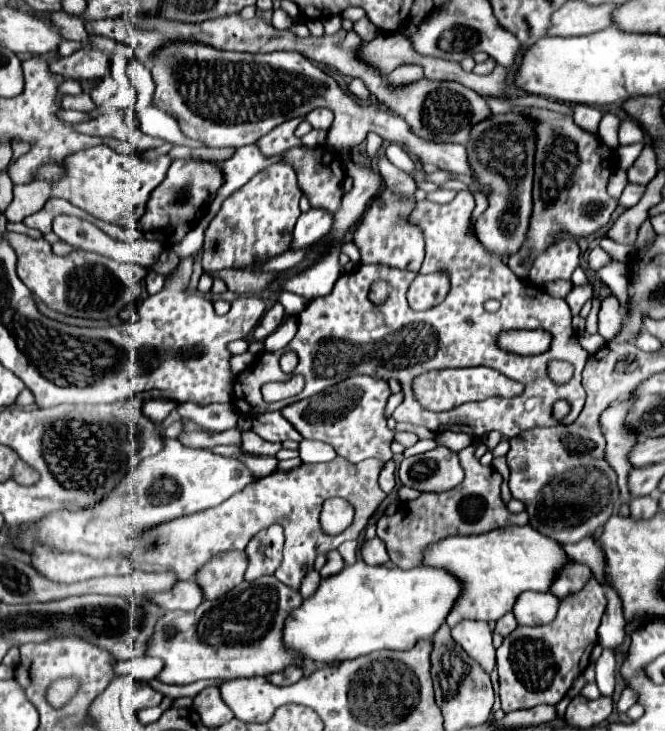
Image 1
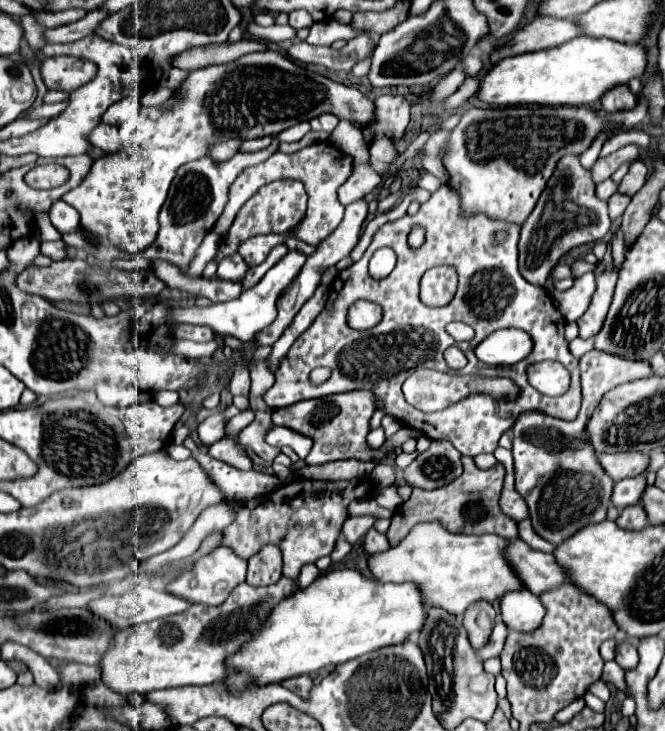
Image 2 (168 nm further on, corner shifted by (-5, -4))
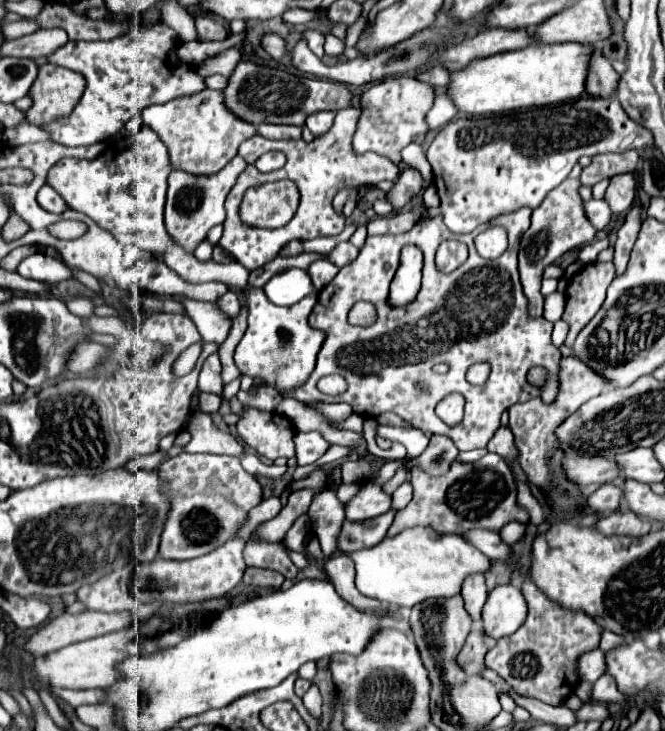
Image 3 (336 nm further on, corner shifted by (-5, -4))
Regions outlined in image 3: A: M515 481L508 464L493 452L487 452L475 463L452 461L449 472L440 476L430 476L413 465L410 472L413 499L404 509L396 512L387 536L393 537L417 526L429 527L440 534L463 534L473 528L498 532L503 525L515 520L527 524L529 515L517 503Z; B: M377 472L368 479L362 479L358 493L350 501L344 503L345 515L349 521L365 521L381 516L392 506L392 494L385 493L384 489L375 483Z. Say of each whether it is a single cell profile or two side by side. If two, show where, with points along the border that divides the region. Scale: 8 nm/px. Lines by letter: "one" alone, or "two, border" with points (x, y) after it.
A: one
B: one

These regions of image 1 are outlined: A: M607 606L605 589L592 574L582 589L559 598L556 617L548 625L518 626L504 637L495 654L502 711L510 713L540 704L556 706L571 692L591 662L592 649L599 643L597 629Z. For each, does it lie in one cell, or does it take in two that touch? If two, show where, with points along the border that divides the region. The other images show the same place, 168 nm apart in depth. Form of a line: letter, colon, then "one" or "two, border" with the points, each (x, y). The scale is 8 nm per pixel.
A: one

